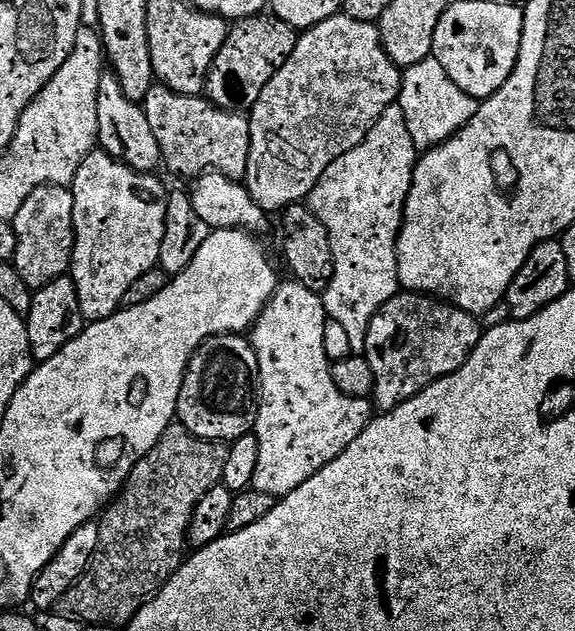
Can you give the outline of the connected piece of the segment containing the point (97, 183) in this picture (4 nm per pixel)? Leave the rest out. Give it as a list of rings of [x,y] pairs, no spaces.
[[[94,149],[79,165],[71,190],[75,197],[75,249],[71,278],[79,293],[79,309],[89,323],[120,311],[127,289],[160,264],[159,249],[167,225],[169,191],[153,173],[136,171]]]

